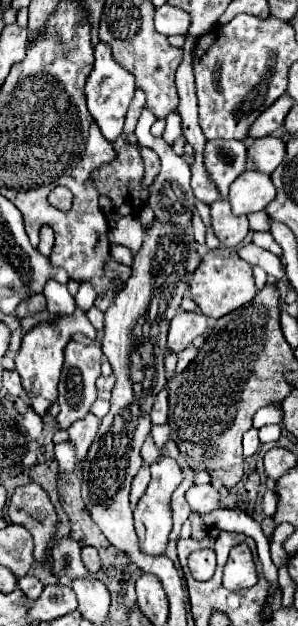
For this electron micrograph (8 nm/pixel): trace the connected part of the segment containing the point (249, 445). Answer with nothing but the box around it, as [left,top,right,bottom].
[243,427,259,457]

